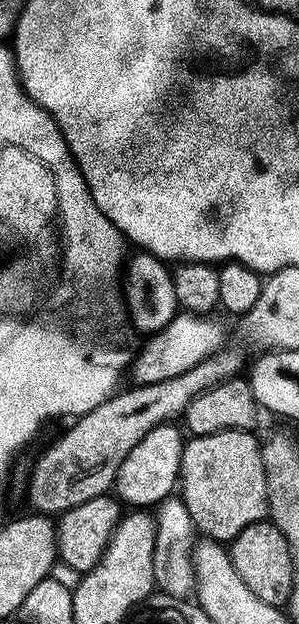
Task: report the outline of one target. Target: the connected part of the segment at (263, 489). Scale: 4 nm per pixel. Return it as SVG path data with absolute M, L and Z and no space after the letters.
M222 430L216 434L201 434L191 436L183 443L183 455L181 456L181 468L179 469L179 481L181 483L181 497L185 508L189 510L189 516L196 530L204 539L211 539L214 542L229 544L240 534L249 528L249 524L264 521L268 517L269 509L267 506L267 477L265 476L265 464L263 463L263 447L260 439L255 439L256 435L250 430Z

